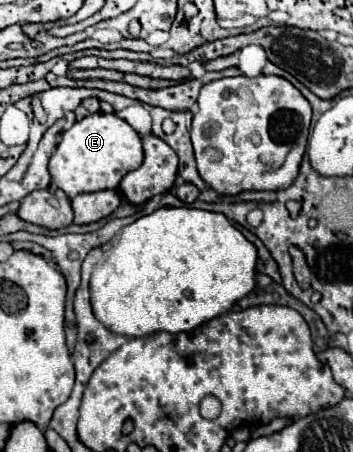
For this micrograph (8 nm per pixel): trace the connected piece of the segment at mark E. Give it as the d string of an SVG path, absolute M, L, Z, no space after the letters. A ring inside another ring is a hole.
M93 113L61 133L61 141L49 161L49 173L53 183L73 199L79 193L117 189L123 175L139 167L139 163L143 163L139 133L115 113Z

